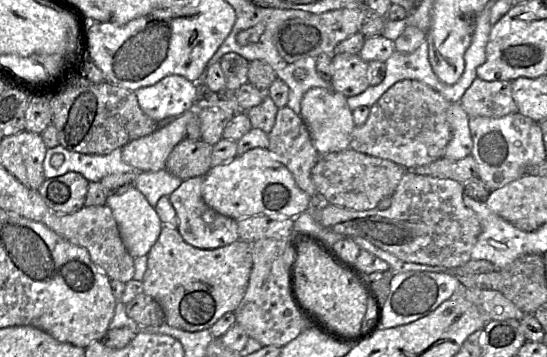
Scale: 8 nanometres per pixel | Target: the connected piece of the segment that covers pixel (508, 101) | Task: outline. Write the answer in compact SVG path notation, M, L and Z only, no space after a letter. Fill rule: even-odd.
M476 77L464 93L461 104L469 117L484 116L499 118L517 111L512 97L512 81L485 81Z

